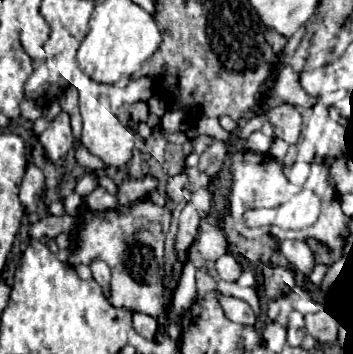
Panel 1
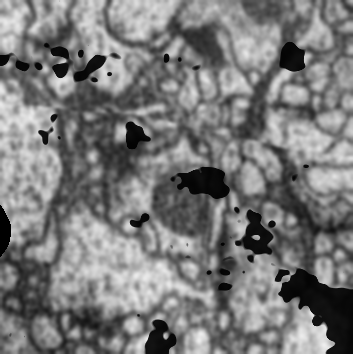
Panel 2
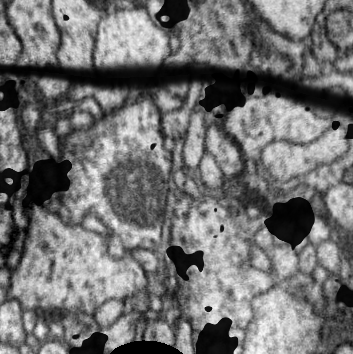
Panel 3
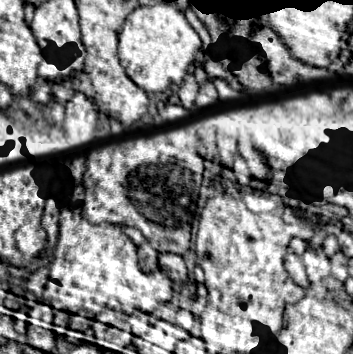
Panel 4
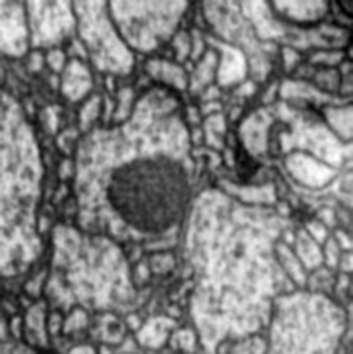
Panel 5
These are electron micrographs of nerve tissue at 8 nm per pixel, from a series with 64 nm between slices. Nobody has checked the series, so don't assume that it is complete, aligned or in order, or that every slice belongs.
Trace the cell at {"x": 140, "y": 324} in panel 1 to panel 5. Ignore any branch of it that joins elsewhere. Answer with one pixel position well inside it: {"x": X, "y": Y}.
{"x": 161, "y": 264}

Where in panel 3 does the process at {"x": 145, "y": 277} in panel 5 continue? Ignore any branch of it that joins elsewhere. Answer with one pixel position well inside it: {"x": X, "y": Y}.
{"x": 115, "y": 245}

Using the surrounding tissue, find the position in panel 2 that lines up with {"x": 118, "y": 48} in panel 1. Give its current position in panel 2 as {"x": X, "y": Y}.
{"x": 144, "y": 11}

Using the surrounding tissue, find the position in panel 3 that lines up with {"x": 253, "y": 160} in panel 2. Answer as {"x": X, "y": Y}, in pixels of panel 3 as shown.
{"x": 212, "y": 157}

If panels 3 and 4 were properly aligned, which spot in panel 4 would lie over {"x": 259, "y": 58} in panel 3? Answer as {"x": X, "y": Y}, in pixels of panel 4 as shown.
{"x": 286, "y": 73}

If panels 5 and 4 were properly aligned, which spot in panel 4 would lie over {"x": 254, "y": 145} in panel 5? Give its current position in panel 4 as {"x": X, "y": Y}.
{"x": 266, "y": 144}

